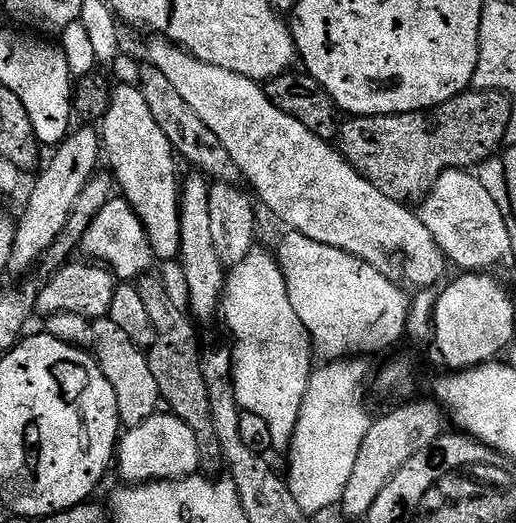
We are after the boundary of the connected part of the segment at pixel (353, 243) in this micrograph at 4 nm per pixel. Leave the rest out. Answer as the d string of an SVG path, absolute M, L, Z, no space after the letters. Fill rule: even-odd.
M160 39L157 45L152 45L148 49L147 57L158 71L162 71L177 91L181 92L182 97L186 99L186 103L190 103L190 107L194 107L194 111L200 118L202 123L206 123L206 127L210 127L210 131L214 131L214 135L218 135L218 139L226 146L226 151L230 151L230 159L234 159L234 163L238 163L241 169L241 175L245 182L252 184L256 188L255 196L260 196L259 204L269 209L282 224L293 233L301 233L306 235L306 239L314 239L314 243L322 243L326 247L334 247L338 251L346 251L350 255L354 255L358 259L362 259L366 263L373 265L379 273L386 275L393 281L399 283L401 286L409 287L408 285L416 285L415 287L432 287L437 284L436 280L444 273L444 265L446 266L446 258L444 252L438 247L438 243L434 243L434 235L430 235L430 231L426 231L426 223L422 223L419 212L412 213L407 204L403 201L395 201L386 195L382 195L382 191L378 191L378 187L370 184L359 171L345 161L340 156L339 152L329 142L323 141L318 135L314 135L310 131L306 131L306 127L302 127L302 123L298 123L298 119L290 119L290 115L286 115L278 107L274 107L274 103L266 96L263 88L257 82L250 80L249 77L238 75L234 71L226 71L222 67L214 67L210 63L202 63L196 57L193 57L187 49L169 43L167 40Z

